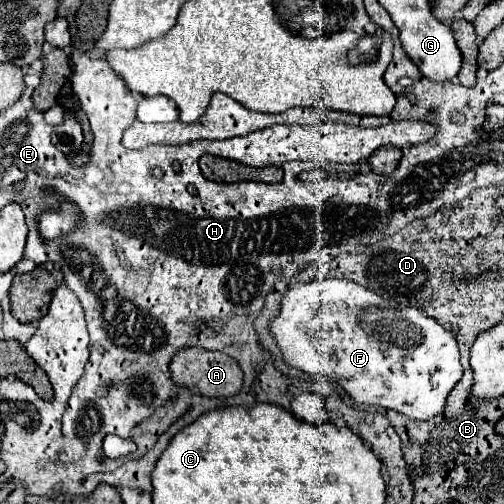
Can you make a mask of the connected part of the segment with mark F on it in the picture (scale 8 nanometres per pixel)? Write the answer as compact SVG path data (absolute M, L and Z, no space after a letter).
M323 278L323 280L311 280L311 282L297 282L297 284L287 288L287 292L281 298L279 314L269 322L269 334L273 336L275 344L281 348L285 364L289 364L291 368L293 366L307 366L309 374L323 374L323 376L333 378L339 386L343 386L343 390L357 404L367 404L367 406L375 404L375 406L383 406L383 408L401 412L401 414L405 414L409 418L415 418L415 420L429 420L429 418L433 418L435 414L439 414L445 408L445 398L447 398L449 390L461 380L463 368L459 364L459 350L457 350L457 342L455 342L453 334L449 330L445 330L435 318L429 318L427 314L425 314L425 326L421 326L421 342L417 342L417 346L405 346L405 350L401 350L401 346L389 346L389 342L405 342L405 338L409 338L407 326L409 326L409 306L393 306L387 300L385 300L385 306L381 306L381 296L371 292L371 290L367 290L361 284L355 284L355 282L347 280L347 278L341 278L341 280L339 278L333 278L333 280Z

